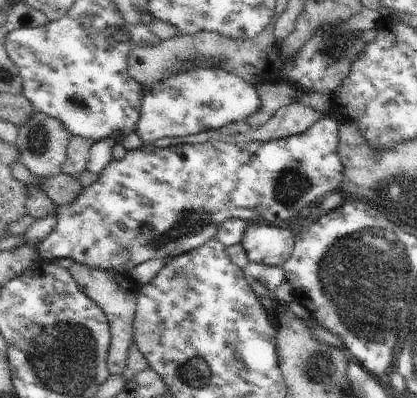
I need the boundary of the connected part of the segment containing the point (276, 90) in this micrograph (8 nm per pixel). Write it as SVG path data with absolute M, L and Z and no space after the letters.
M285 81L265 82L256 88L262 105L254 115L250 115L247 119L252 127L262 127L278 108L290 105L295 101L295 90Z

